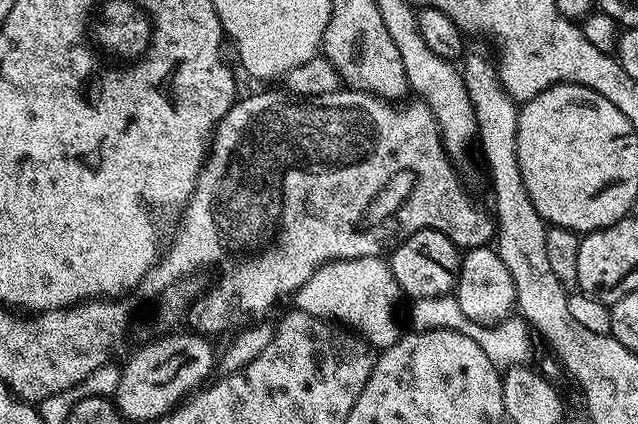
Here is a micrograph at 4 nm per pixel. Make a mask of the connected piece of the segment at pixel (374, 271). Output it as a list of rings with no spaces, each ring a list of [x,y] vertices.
[[[372,255],[371,257],[361,257],[359,259],[340,259],[334,263],[328,263],[327,265],[320,267],[318,271],[314,273],[313,276],[311,276],[311,278],[298,289],[298,291],[293,292],[291,296],[291,302],[293,302],[292,306],[296,308],[296,310],[307,313],[308,315],[310,315],[311,317],[315,317],[316,319],[332,321],[334,324],[340,325],[356,333],[358,336],[360,336],[360,338],[364,339],[370,347],[374,349],[384,349],[390,347],[391,345],[395,345],[399,338],[399,330],[397,331],[397,315],[395,312],[393,312],[393,310],[395,310],[397,307],[397,298],[402,298],[402,295],[403,292],[401,286],[395,281],[393,271],[389,267],[388,262],[386,262],[384,258]]]

